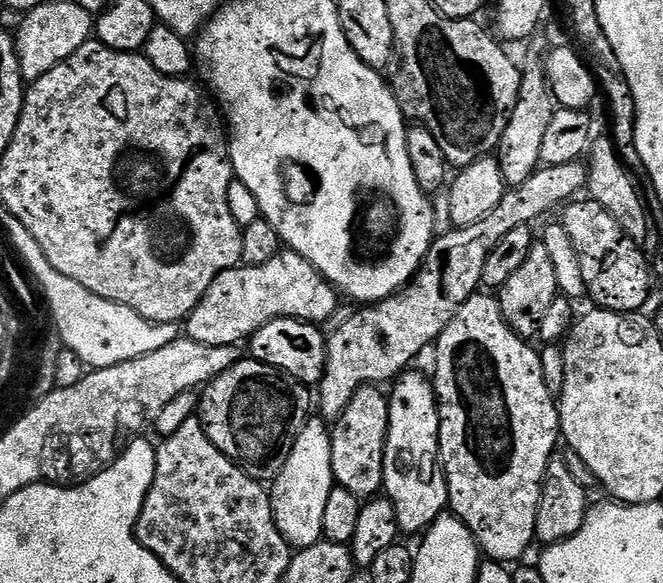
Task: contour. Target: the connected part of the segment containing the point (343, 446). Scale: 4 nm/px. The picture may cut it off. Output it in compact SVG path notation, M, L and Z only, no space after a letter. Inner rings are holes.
M365 386L358 389L354 398L342 410L342 414L331 425L332 453L330 466L335 487L350 490L360 501L373 499L384 487L384 455L386 454L386 438L388 437L388 423L390 410L388 409L388 396L385 389L380 386Z

